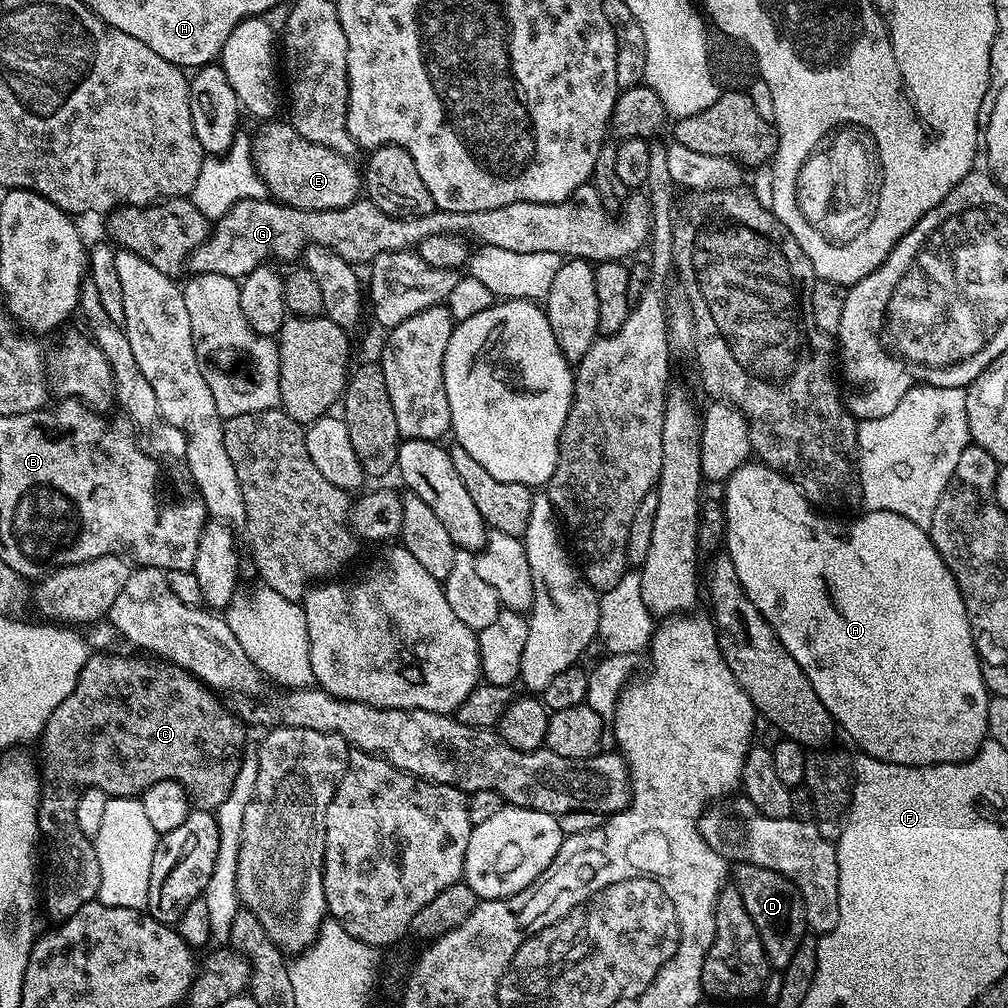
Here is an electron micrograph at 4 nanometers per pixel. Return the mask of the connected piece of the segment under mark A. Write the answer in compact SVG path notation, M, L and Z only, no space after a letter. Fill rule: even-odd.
M749 462L743 464L734 475L729 476L724 488L724 501L722 507L724 509L724 535L722 537L723 547L726 554L730 558L730 562L736 571L738 582L742 586L742 590L750 598L750 602L754 602L754 606L762 614L762 618L766 618L766 622L774 630L774 634L782 642L782 646L786 646L786 650L794 658L794 662L798 662L798 666L802 666L802 670L806 674L806 678L810 682L810 686L814 690L814 694L818 694L818 698L822 702L822 706L826 706L826 710L831 714L832 719L836 721L839 731L845 732L854 743L860 747L859 751L866 756L873 756L887 764L905 764L911 768L925 768L928 764L962 764L965 760L971 760L977 752L980 751L988 736L988 723L986 722L986 710L988 709L988 701L990 693L984 684L984 675L980 669L980 656L976 653L976 647L972 641L972 631L970 630L970 622L966 614L966 606L962 602L962 594L956 585L956 579L952 577L952 571L946 566L946 562L942 562L942 558L938 554L938 550L934 546L931 536L925 529L918 527L914 522L910 522L902 514L894 514L893 512L869 512L863 513L861 520L856 520L852 525L839 524L836 520L827 520L824 516L819 516L817 509L809 504L808 499L798 491L796 485L791 484L785 476L780 472L776 472L773 468L759 462Z

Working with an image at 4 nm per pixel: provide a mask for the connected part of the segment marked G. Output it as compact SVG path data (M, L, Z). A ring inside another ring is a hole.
M592 182L578 186L571 198L562 202L510 202L510 206L498 206L494 210L437 210L425 216L387 216L367 198L338 210L298 210L271 198L243 200L211 225L208 239L193 250L186 268L192 274L209 272L239 281L265 262L292 260L295 256L297 259L309 244L326 246L346 258L348 264L361 266L378 258L378 254L415 249L426 238L443 232L476 239L477 245L489 244L502 250L556 252L561 258L589 262L623 261L628 258L624 256L634 255L649 243L650 219L649 204L643 195L629 195L624 202L620 217L611 216L601 189Z

